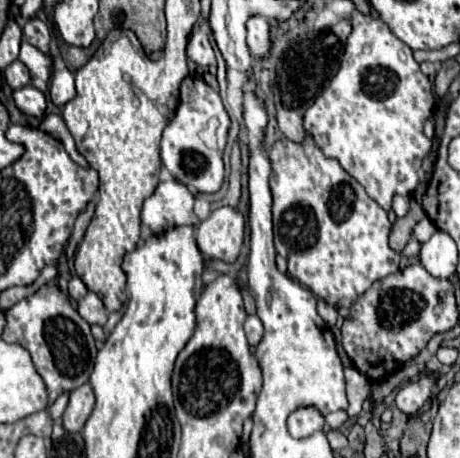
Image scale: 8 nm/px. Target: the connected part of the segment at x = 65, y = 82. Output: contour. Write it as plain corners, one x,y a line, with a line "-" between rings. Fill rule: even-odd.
67,68
55,70
53,78
51,78
51,86
49,86
49,96
51,96
53,104
57,104
57,106
63,106
65,102
69,102
75,96
73,72
69,72

